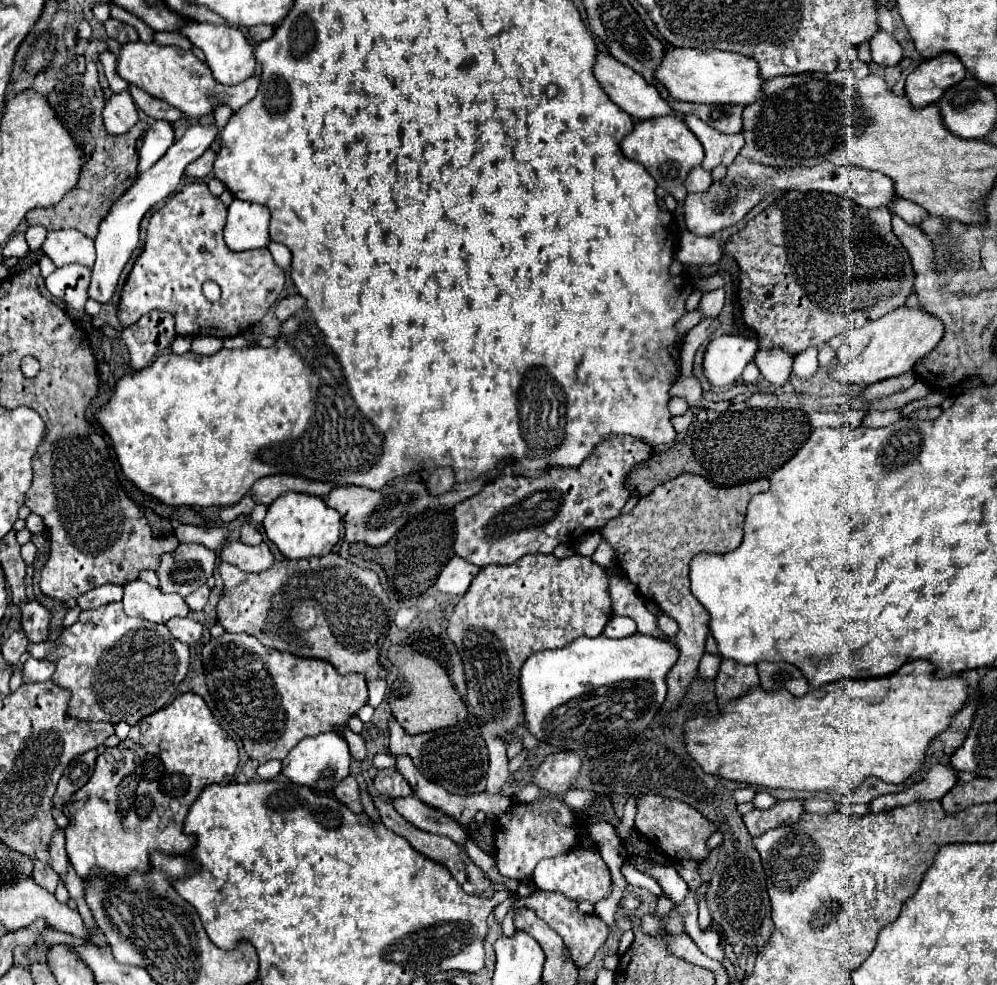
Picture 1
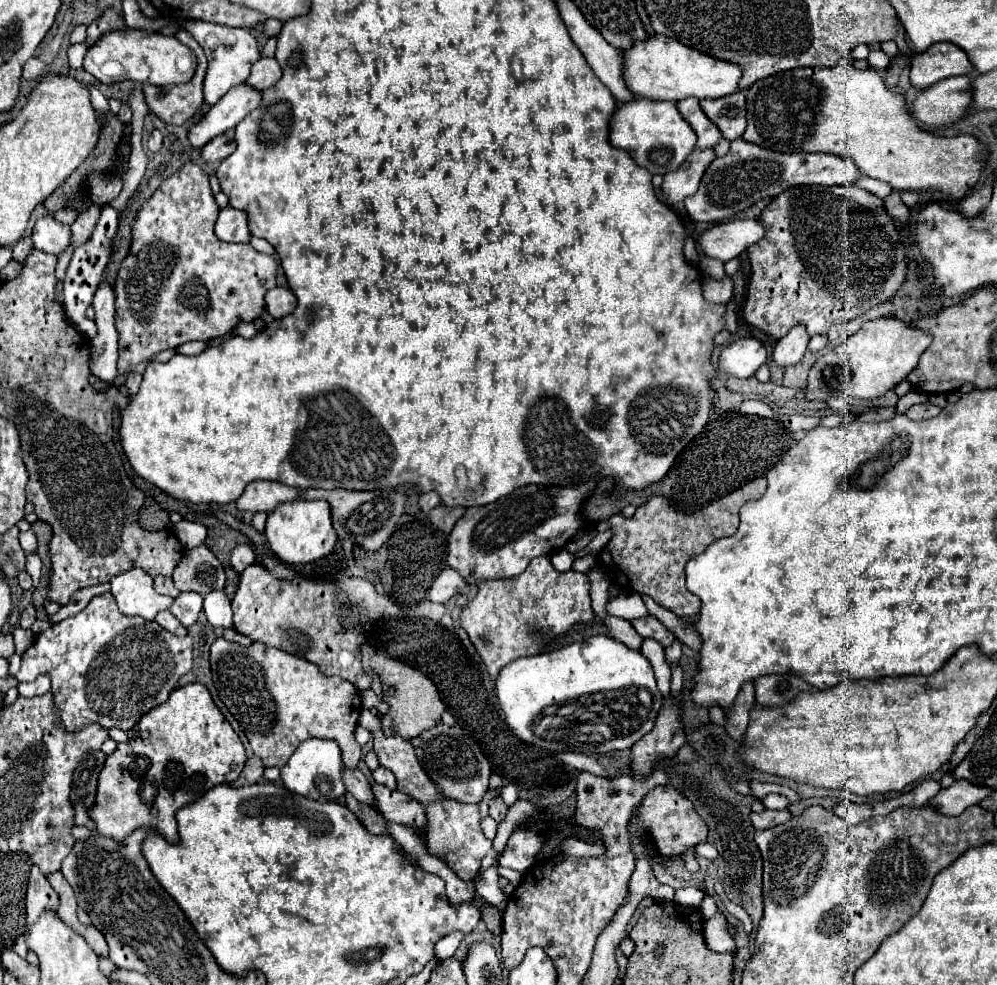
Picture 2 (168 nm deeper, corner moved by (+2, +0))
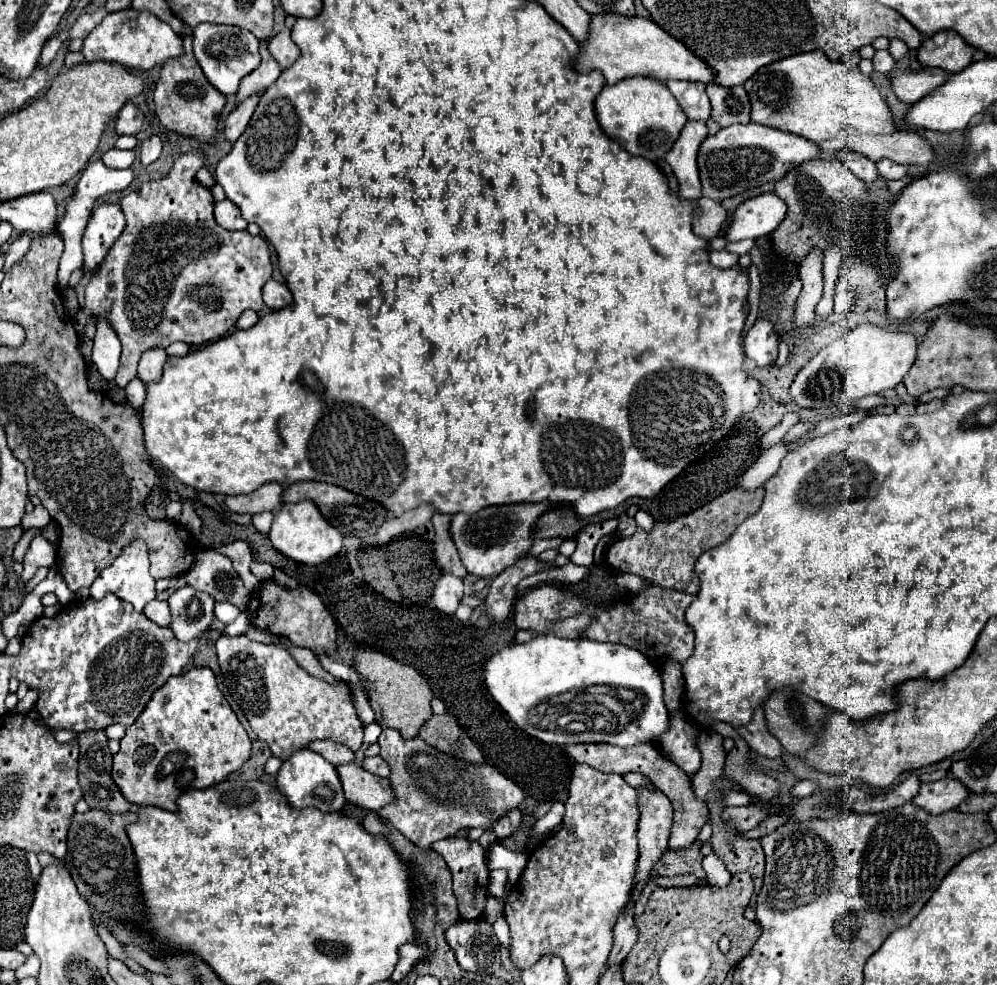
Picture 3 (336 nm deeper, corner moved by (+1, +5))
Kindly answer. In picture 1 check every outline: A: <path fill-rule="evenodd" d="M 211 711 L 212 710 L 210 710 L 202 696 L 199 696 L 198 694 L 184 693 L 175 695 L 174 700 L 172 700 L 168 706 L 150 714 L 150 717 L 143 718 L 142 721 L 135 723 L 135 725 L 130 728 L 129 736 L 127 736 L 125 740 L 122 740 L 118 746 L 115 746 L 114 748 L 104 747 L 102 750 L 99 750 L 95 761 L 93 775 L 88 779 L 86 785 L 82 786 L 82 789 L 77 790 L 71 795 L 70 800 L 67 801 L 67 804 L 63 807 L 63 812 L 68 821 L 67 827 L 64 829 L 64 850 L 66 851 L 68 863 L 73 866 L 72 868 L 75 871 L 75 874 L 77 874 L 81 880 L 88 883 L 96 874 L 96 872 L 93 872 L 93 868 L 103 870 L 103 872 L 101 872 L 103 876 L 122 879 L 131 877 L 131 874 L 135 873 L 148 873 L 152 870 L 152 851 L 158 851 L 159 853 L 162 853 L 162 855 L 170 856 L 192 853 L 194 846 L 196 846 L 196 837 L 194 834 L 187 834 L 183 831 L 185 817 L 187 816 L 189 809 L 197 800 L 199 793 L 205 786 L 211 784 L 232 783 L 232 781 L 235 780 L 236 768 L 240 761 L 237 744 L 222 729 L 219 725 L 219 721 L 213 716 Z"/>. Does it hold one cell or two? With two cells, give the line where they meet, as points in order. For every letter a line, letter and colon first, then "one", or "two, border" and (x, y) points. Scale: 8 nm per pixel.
A: one

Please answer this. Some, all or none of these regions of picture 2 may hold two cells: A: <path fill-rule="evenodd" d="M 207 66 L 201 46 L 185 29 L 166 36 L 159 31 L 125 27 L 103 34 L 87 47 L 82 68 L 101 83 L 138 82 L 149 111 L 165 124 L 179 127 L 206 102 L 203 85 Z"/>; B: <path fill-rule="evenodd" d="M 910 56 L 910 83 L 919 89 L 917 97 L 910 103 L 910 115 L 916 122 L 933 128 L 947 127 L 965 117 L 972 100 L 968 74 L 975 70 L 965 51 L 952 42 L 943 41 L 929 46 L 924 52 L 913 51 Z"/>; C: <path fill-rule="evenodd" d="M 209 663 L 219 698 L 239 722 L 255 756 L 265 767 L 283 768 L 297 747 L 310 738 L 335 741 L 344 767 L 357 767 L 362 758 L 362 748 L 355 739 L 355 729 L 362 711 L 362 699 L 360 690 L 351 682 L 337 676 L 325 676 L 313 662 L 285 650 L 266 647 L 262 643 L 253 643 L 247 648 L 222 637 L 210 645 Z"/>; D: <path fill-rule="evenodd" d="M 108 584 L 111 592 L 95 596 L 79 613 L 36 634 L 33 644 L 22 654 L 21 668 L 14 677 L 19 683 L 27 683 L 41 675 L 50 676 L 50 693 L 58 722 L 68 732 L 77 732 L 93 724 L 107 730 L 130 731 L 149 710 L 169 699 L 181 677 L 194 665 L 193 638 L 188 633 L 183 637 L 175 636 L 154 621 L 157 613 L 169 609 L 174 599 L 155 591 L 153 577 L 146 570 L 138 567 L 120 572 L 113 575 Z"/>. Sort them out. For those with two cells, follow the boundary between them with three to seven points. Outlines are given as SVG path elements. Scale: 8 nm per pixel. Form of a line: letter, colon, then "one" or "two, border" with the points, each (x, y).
A: two, border (174, 34), (195, 57), (196, 67), (193, 75), (179, 84), (139, 84)
B: two, border (967, 75), (947, 76), (919, 89)
C: one
D: two, border (111, 591), (117, 607), (126, 615), (153, 620)

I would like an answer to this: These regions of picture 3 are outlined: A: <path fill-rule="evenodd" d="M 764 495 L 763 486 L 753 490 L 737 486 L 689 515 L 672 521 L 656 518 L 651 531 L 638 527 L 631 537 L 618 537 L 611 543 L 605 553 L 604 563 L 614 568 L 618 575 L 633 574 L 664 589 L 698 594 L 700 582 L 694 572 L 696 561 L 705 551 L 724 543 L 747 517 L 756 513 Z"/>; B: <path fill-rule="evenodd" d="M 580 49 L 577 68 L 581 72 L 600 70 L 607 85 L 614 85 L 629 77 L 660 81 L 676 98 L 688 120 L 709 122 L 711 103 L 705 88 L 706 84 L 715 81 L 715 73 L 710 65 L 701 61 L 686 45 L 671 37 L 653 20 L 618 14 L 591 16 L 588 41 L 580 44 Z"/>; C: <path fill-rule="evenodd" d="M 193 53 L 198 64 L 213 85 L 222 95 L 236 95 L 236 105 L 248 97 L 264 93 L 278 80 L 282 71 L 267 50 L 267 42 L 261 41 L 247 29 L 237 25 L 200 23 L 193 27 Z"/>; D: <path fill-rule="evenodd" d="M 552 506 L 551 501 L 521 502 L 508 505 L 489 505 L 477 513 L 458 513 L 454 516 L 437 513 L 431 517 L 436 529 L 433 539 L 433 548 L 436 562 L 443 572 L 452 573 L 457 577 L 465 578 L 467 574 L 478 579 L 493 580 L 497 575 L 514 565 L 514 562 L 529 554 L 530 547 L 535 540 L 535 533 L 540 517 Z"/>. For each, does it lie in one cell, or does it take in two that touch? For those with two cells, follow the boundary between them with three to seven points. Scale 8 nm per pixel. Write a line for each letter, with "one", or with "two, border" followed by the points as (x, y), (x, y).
A: one
B: two, border (665, 84), (671, 79), (698, 81), (705, 84)
C: two, border (260, 42), (260, 61), (238, 83), (235, 93)
D: two, border (452, 516), (449, 533), (458, 553), (459, 561), (467, 573)

